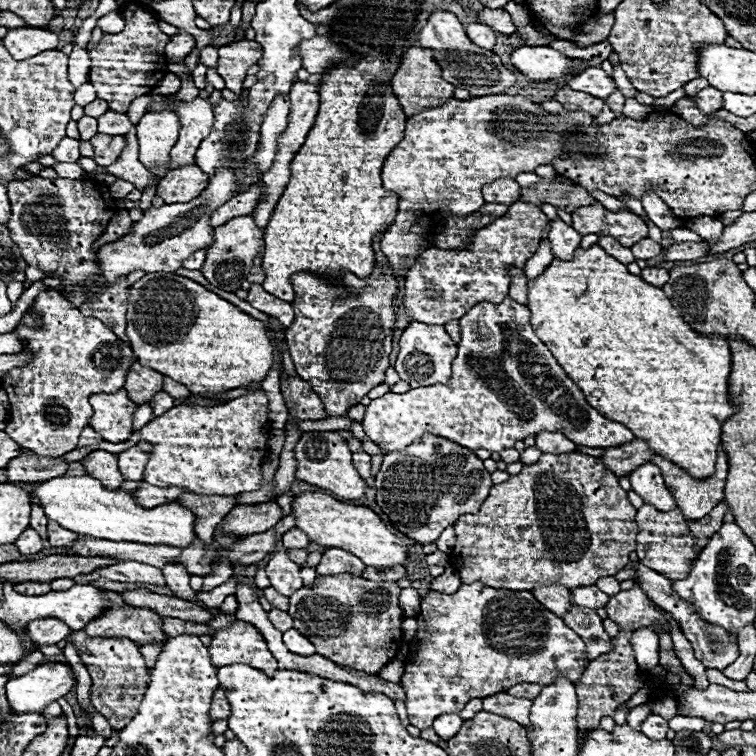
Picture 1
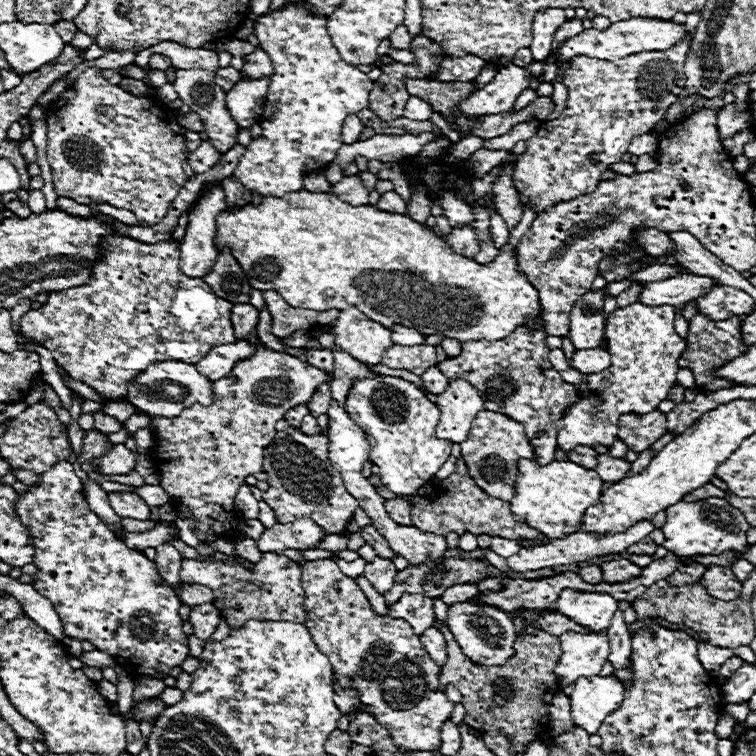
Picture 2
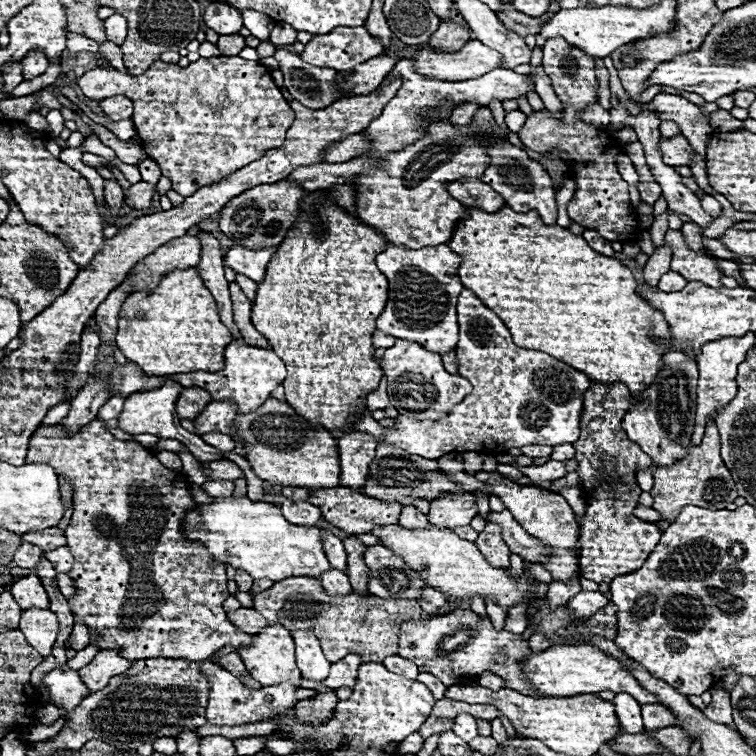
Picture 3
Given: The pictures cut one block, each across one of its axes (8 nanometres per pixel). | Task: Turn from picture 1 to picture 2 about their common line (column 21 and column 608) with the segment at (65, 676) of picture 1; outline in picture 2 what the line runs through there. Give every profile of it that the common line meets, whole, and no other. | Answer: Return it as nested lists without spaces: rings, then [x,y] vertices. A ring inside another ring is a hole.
[[[592,676],[592,678],[578,678],[574,682],[574,692],[570,694],[570,716],[574,726],[586,730],[590,736],[598,732],[604,718],[614,712],[624,700],[624,688],[620,680],[614,676]]]

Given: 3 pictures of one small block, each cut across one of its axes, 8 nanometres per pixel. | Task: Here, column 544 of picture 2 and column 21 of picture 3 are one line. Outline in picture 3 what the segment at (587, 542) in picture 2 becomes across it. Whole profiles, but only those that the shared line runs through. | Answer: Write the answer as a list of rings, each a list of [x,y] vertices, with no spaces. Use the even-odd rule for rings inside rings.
[[[22,542],[18,552],[14,554],[14,562],[20,568],[36,568],[36,564],[40,560],[40,554],[42,554],[42,550],[38,546],[34,546],[30,542]]]

